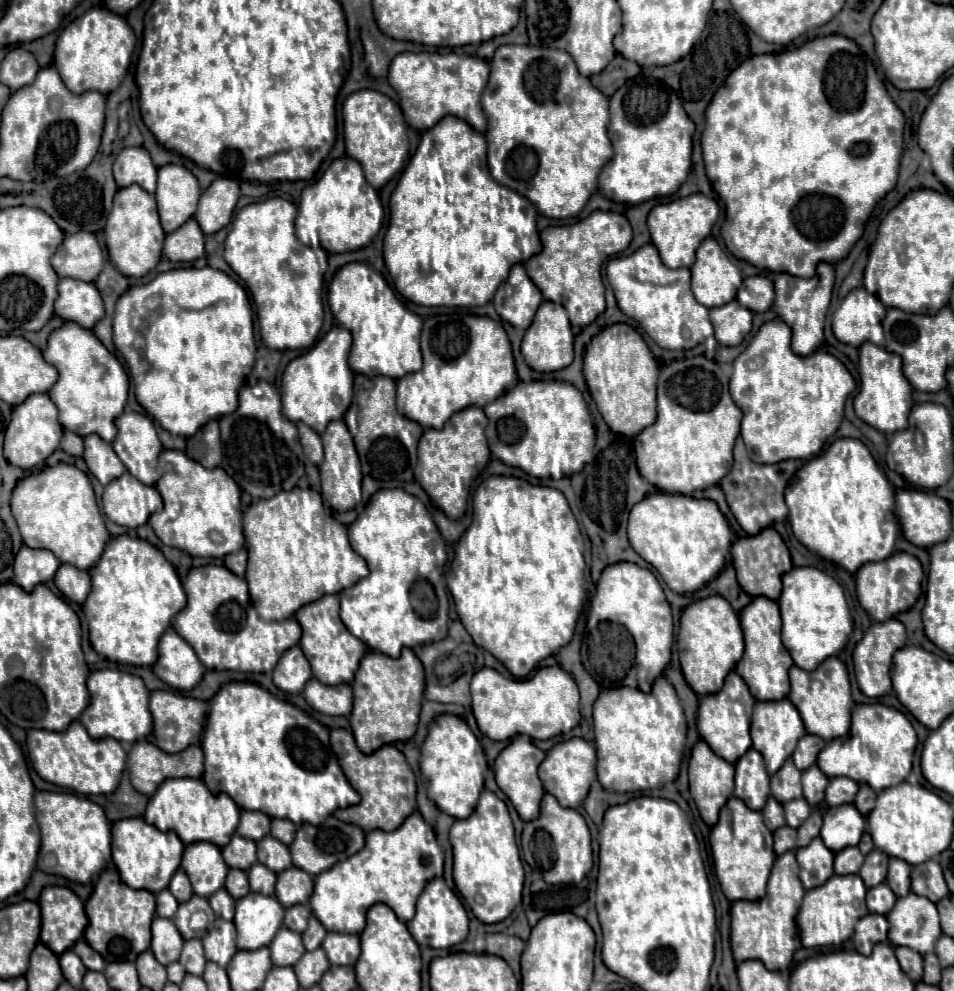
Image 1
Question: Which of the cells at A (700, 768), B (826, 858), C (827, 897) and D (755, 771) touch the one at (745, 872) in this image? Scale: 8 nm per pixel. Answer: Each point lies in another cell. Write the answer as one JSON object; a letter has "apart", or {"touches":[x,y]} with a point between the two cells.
{"A":{"touches":[719,811]},"B":"apart","C":"apart","D":{"touches":[745,804]}}

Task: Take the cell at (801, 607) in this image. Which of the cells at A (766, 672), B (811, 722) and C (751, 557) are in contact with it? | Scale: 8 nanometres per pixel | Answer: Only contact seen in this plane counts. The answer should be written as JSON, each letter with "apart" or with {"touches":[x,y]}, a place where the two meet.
{"A":{"touches":[781,636]},"B":{"touches":[817,666]},"C":{"touches":[781,583]}}

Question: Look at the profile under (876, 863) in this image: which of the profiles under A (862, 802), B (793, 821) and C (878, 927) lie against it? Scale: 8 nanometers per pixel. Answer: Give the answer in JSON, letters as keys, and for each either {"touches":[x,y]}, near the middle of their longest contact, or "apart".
{"A":"apart","B":"apart","C":"apart"}

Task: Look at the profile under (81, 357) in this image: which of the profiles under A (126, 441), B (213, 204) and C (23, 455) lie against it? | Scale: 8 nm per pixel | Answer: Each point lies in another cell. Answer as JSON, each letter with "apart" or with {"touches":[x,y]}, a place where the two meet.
{"A":{"touches":[116,426]},"B":"apart","C":{"touches":[57,410]}}

